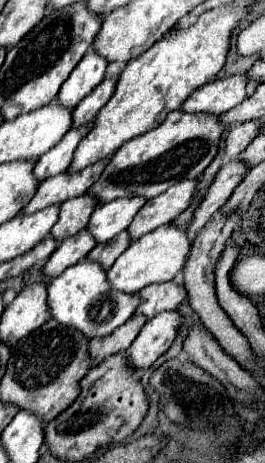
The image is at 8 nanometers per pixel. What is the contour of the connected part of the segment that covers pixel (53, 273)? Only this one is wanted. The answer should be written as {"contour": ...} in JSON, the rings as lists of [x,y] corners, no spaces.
{"contour":[[[79,231],[73,237],[67,237],[59,243],[59,247],[53,251],[53,255],[49,257],[47,265],[45,265],[45,275],[49,277],[57,277],[61,275],[67,267],[75,265],[77,261],[85,259],[89,255],[89,251],[97,245],[97,241],[91,237],[89,231]]]}

